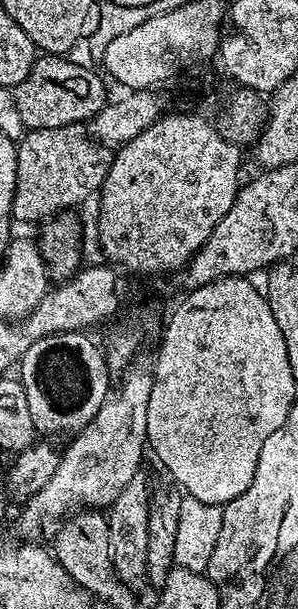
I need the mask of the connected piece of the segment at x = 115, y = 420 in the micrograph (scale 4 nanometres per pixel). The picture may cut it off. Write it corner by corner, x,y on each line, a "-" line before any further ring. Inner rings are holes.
131,368
122,375
123,383
116,385
114,389
110,391
105,400
105,404
101,404
101,408
97,412
97,416
93,416
93,420
89,420
89,424
84,430
79,431
78,434
74,435
70,439
71,442
65,446
65,453
60,457
59,463
57,464
57,472
53,472
53,480
49,480
49,484
45,484
45,488
41,488
41,492
37,492
33,497
29,499
27,503
22,507
23,515
19,518
19,530
23,533
22,537
27,540
35,540
47,530
47,526
54,527
60,520
66,519
68,515
72,513
76,508
107,508
113,500
117,500
117,496
121,496
121,491
124,490
125,484
129,484
129,480
133,480
140,473
139,465
143,462
143,450
145,454
145,447
147,446
147,413
149,412
149,392
151,391
151,380
152,375
147,374
143,370
135,370

